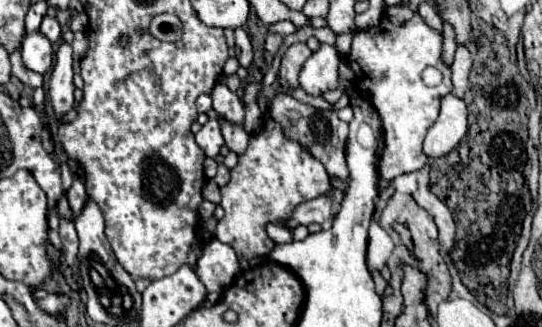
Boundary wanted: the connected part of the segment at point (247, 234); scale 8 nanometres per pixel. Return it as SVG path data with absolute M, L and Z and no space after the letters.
M266 119L262 131L250 139L246 153L238 157L238 165L232 169L228 185L220 189L224 217L216 223L214 237L228 243L236 251L240 267L248 269L250 259L268 256L275 246L266 233L266 225L284 225L300 203L326 195L330 187L324 165L306 155L298 143L286 139L278 123Z

